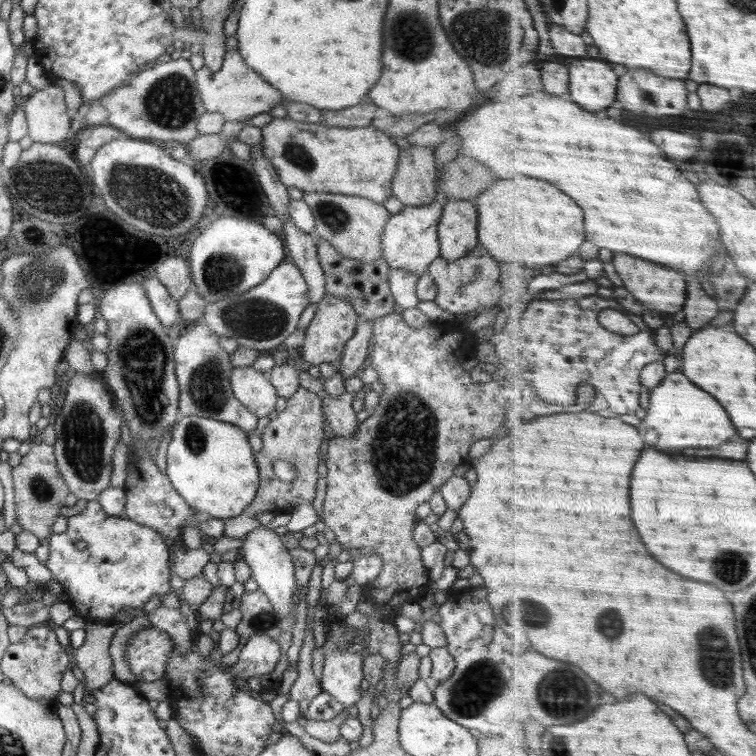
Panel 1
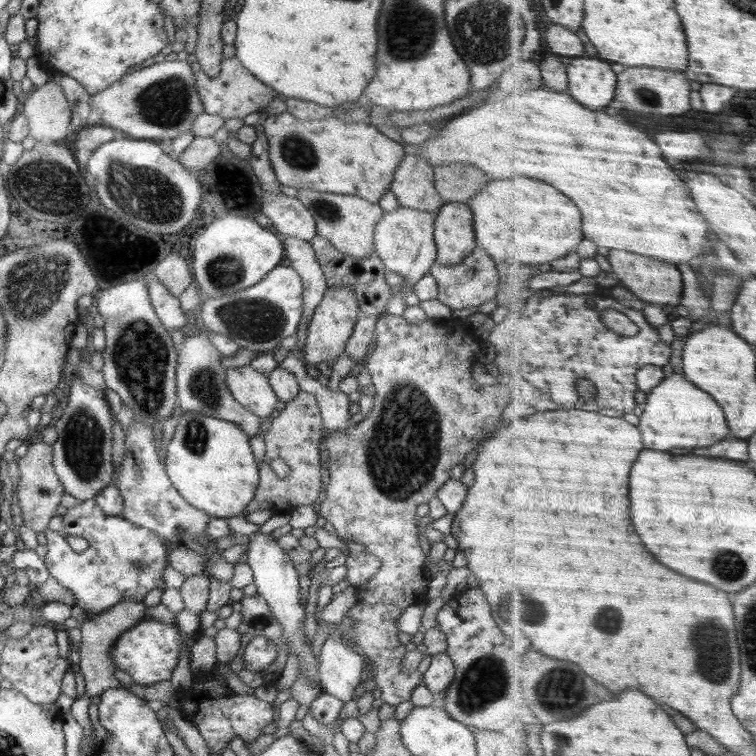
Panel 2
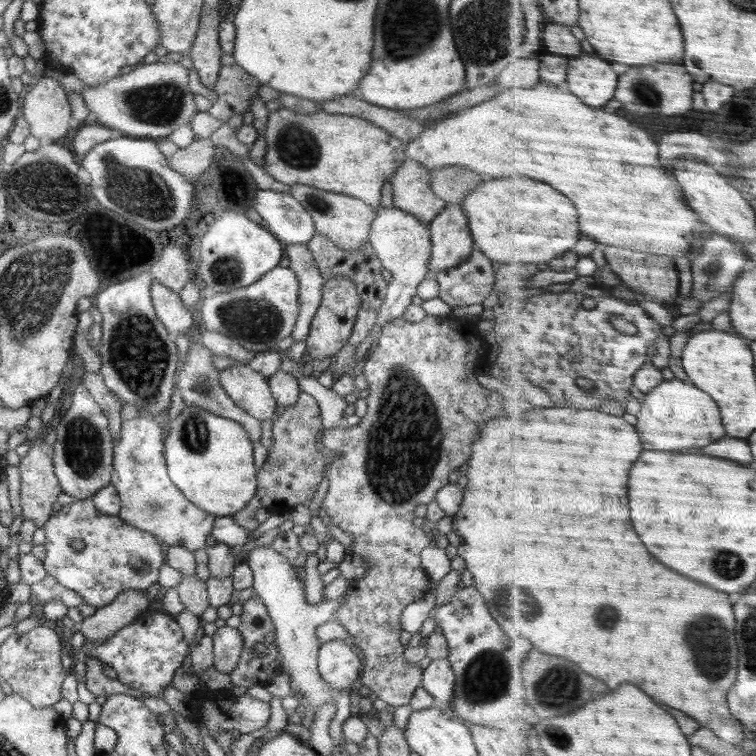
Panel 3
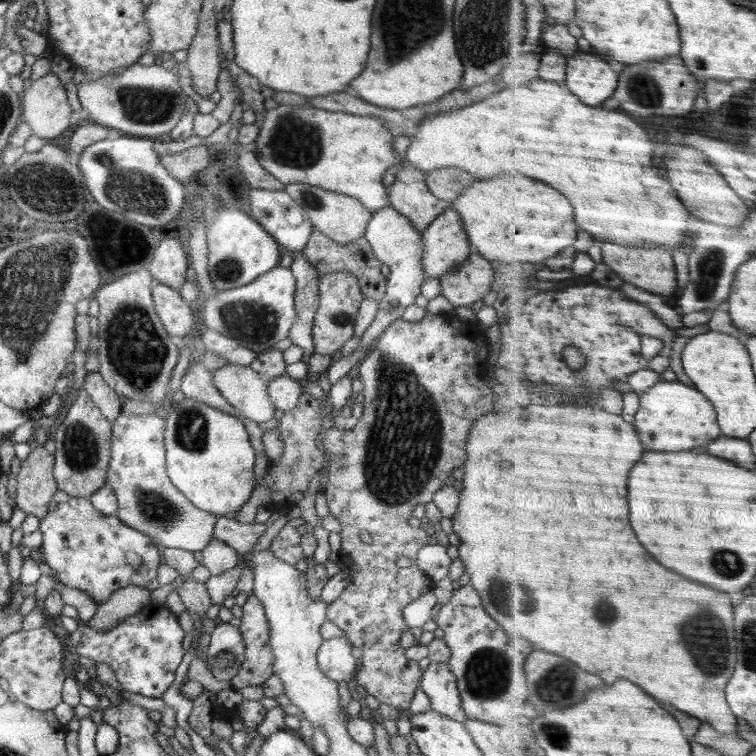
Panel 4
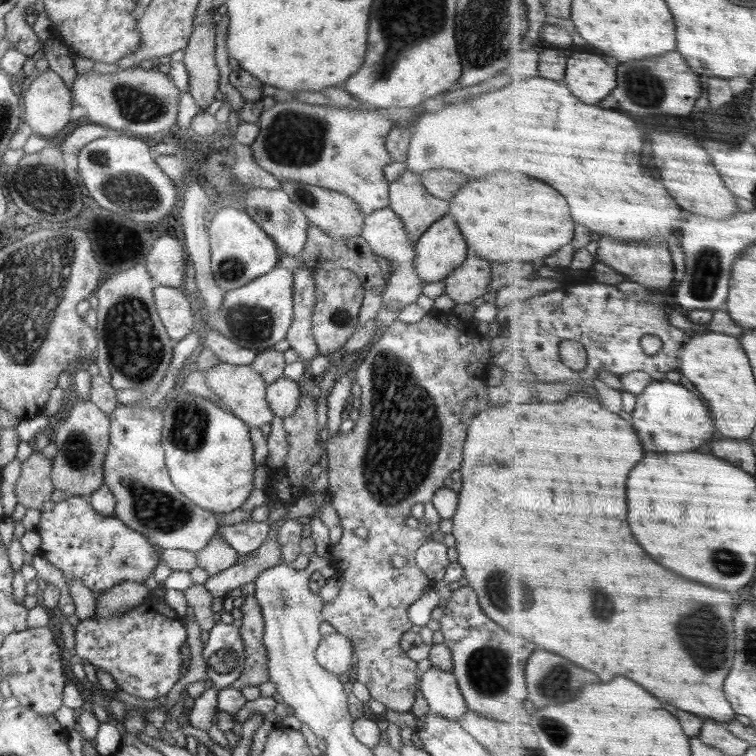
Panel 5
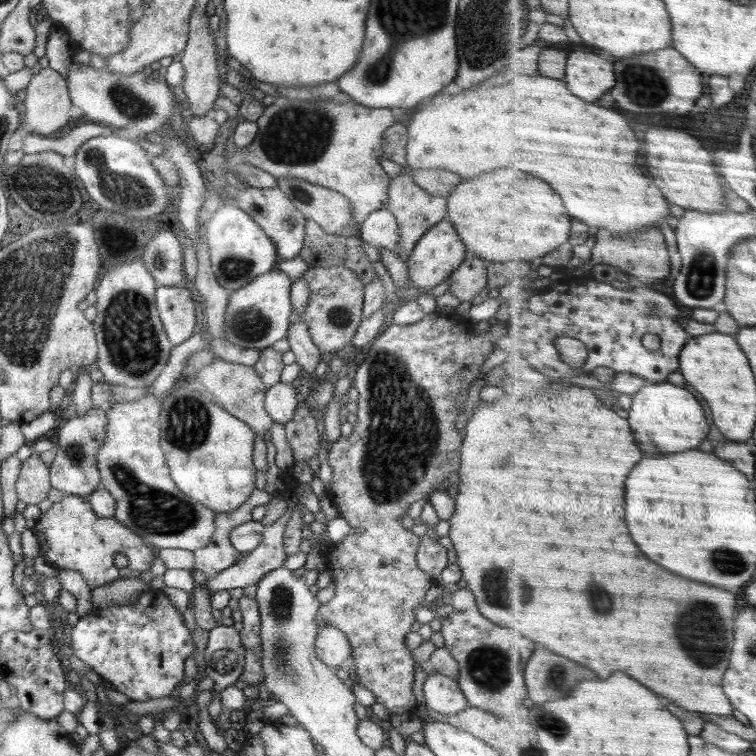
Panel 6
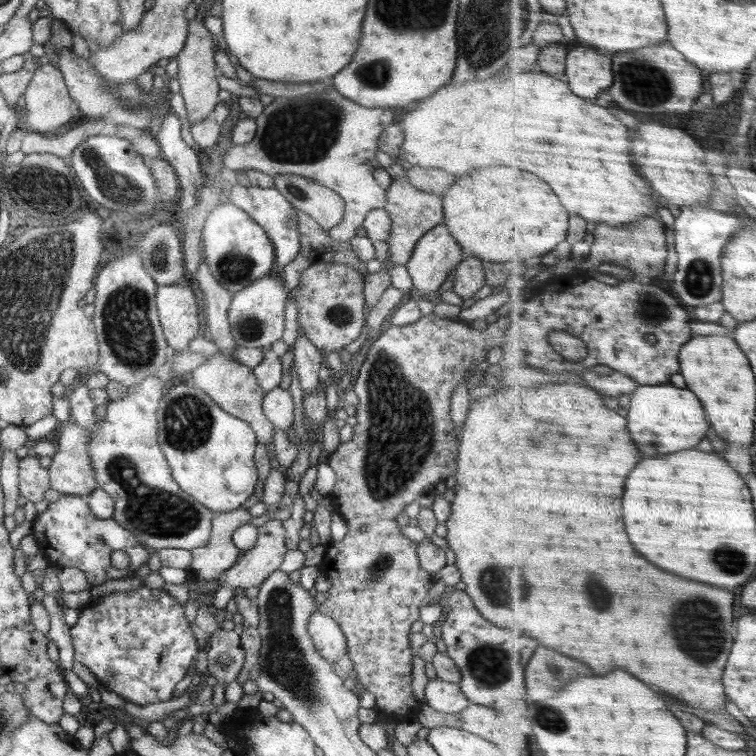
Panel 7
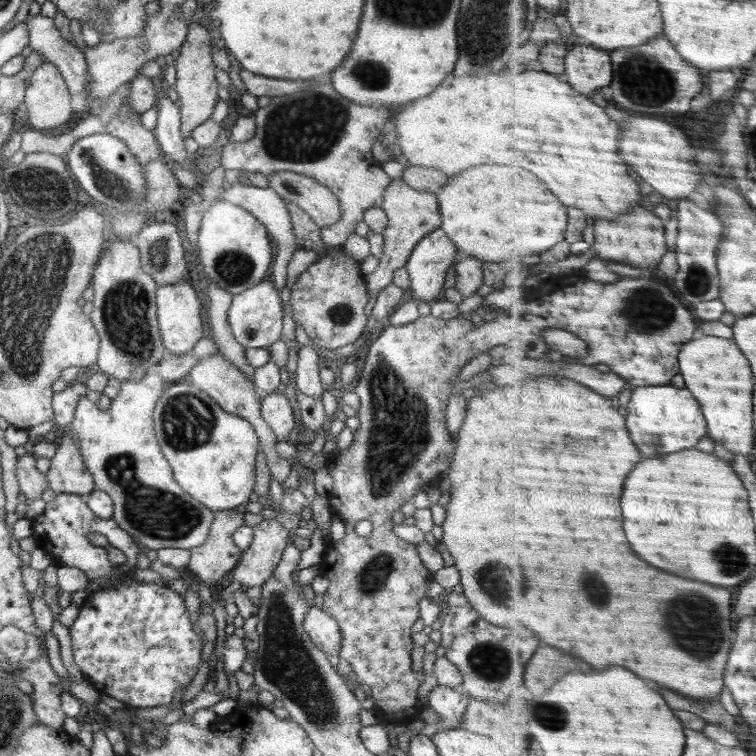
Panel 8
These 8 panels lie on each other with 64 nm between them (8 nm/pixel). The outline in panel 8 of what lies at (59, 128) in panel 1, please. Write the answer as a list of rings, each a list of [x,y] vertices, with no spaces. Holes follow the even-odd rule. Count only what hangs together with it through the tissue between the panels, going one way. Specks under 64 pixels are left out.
[[[42,60],[32,73],[25,88],[24,104],[29,114],[26,119],[36,130],[62,126],[73,112],[70,96],[70,91],[68,91],[60,71],[51,62]]]

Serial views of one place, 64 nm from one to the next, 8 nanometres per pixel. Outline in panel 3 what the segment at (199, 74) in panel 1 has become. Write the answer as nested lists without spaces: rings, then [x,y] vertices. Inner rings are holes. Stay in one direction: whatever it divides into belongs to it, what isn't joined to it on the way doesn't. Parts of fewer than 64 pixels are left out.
[[[236,62],[230,66],[222,66],[218,80],[212,86],[218,99],[212,102],[208,112],[227,123],[232,115],[250,111],[254,95],[260,96],[259,88],[260,84]]]

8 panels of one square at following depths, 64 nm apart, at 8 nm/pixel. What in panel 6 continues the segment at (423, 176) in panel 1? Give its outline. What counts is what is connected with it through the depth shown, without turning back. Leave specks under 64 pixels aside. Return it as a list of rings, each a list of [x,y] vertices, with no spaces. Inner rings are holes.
[[[401,173],[390,179],[388,197],[387,210],[394,216],[397,225],[397,254],[399,255],[397,258],[406,263],[412,255],[416,242],[421,241],[422,236],[432,226],[446,219],[447,200],[427,194],[426,191],[416,185],[410,173]]]

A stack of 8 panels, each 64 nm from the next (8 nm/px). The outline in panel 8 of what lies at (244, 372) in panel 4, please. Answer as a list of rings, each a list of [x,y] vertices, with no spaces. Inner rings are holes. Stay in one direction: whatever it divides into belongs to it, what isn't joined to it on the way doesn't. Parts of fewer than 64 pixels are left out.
[[[216,353],[208,357],[200,358],[196,366],[190,369],[188,380],[196,388],[203,390],[210,398],[214,399],[222,410],[230,414],[236,414],[244,420],[247,420],[259,438],[259,448],[264,452],[271,478],[276,482],[282,483],[290,475],[292,461],[281,458],[276,453],[277,438],[272,432],[272,428],[264,422],[264,418],[260,412],[260,398],[256,394],[256,390],[252,388],[252,382],[248,380],[248,376],[244,372],[240,372],[240,368],[232,364],[224,355]]]

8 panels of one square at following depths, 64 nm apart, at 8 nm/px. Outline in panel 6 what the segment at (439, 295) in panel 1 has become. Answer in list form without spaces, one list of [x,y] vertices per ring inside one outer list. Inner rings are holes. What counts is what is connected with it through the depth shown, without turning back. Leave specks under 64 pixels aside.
[[[468,251],[462,265],[448,278],[448,290],[460,302],[476,301],[487,293],[485,263],[482,258]]]

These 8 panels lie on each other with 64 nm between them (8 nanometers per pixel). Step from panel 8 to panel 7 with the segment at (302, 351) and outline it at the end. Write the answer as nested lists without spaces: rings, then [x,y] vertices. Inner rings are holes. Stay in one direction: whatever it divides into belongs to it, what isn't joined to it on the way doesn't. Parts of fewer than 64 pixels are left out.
[[[298,335],[293,350],[295,370],[304,394],[312,394],[323,387],[319,377],[319,370],[324,364],[322,352],[311,344],[306,336]]]

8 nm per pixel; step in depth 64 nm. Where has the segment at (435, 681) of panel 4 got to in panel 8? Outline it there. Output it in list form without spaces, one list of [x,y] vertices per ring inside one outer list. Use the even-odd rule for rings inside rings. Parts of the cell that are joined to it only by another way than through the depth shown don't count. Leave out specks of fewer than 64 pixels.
[[[438,684],[430,692],[428,699],[430,708],[438,715],[438,723],[426,725],[423,735],[431,738],[440,731],[459,729],[460,721],[467,710],[467,696],[464,696],[459,689]]]

